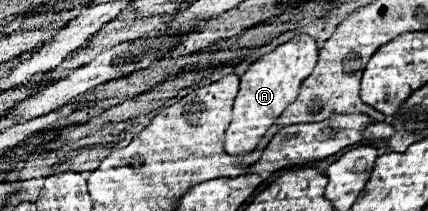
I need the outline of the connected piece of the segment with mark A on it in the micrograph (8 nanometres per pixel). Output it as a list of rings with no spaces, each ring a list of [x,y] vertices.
[[[295,35],[287,43],[277,45],[273,51],[265,53],[259,61],[251,63],[241,75],[239,93],[233,103],[233,119],[225,131],[225,151],[229,155],[249,153],[257,147],[259,139],[273,125],[273,121],[291,105],[299,95],[299,85],[311,75],[317,63],[317,43],[309,35]]]

